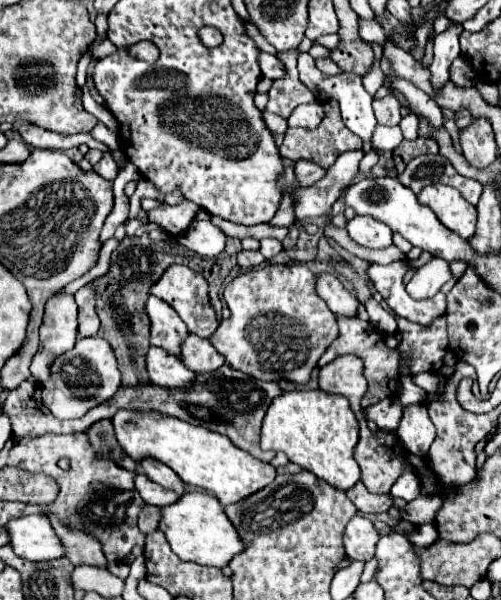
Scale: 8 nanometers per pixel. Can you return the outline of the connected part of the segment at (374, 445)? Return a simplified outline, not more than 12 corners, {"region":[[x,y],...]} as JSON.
{"region":[[360,411],[354,459],[372,493],[388,493],[406,455],[394,433],[372,435]]}

